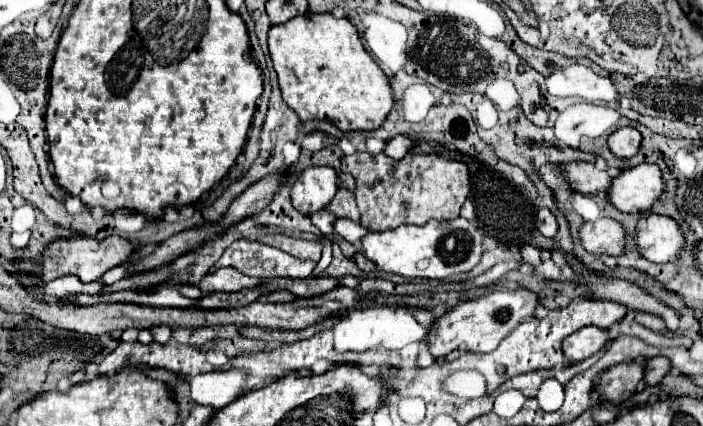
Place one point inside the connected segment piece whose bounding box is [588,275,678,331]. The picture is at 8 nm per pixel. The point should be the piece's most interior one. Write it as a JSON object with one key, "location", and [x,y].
{"location":[624,292]}

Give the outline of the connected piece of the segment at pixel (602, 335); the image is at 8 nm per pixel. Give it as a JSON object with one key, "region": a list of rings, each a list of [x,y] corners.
{"region":[[[582,327],[562,341],[562,353],[572,361],[584,361],[586,357],[598,353],[608,343],[608,331],[598,327]]]}

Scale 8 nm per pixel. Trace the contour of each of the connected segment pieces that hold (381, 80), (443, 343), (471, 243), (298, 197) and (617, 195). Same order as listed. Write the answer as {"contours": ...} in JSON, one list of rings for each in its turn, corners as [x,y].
{"contours":[[[[304,13],[302,17],[294,17],[292,21],[272,25],[268,31],[268,51],[278,73],[278,83],[282,91],[282,99],[302,121],[328,121],[336,125],[340,131],[372,131],[382,125],[386,115],[394,107],[392,89],[384,75],[384,71],[374,63],[368,51],[362,45],[362,39],[350,19],[336,19],[332,13]]],[[[496,289],[478,299],[458,303],[432,321],[432,325],[436,325],[436,331],[428,335],[428,351],[434,359],[444,359],[460,347],[464,347],[468,353],[494,351],[516,325],[526,319],[534,319],[536,307],[538,301],[534,301],[534,293],[526,289]]],[[[458,217],[452,221],[428,221],[426,225],[400,225],[362,237],[364,255],[374,261],[378,273],[396,273],[408,279],[446,279],[470,271],[482,257],[482,231]]],[[[306,167],[294,181],[290,197],[294,209],[312,215],[324,209],[336,191],[336,171],[332,167]]],[[[640,163],[612,179],[608,201],[622,213],[644,213],[664,191],[664,179],[656,165]]]]}

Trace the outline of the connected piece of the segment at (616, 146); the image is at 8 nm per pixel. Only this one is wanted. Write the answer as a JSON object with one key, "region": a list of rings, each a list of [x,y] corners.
{"region":[[[622,127],[622,129],[616,129],[610,137],[608,137],[608,147],[614,155],[622,157],[622,159],[628,159],[632,155],[638,153],[640,149],[640,143],[642,143],[642,135],[638,133],[638,129],[634,127]]]}

